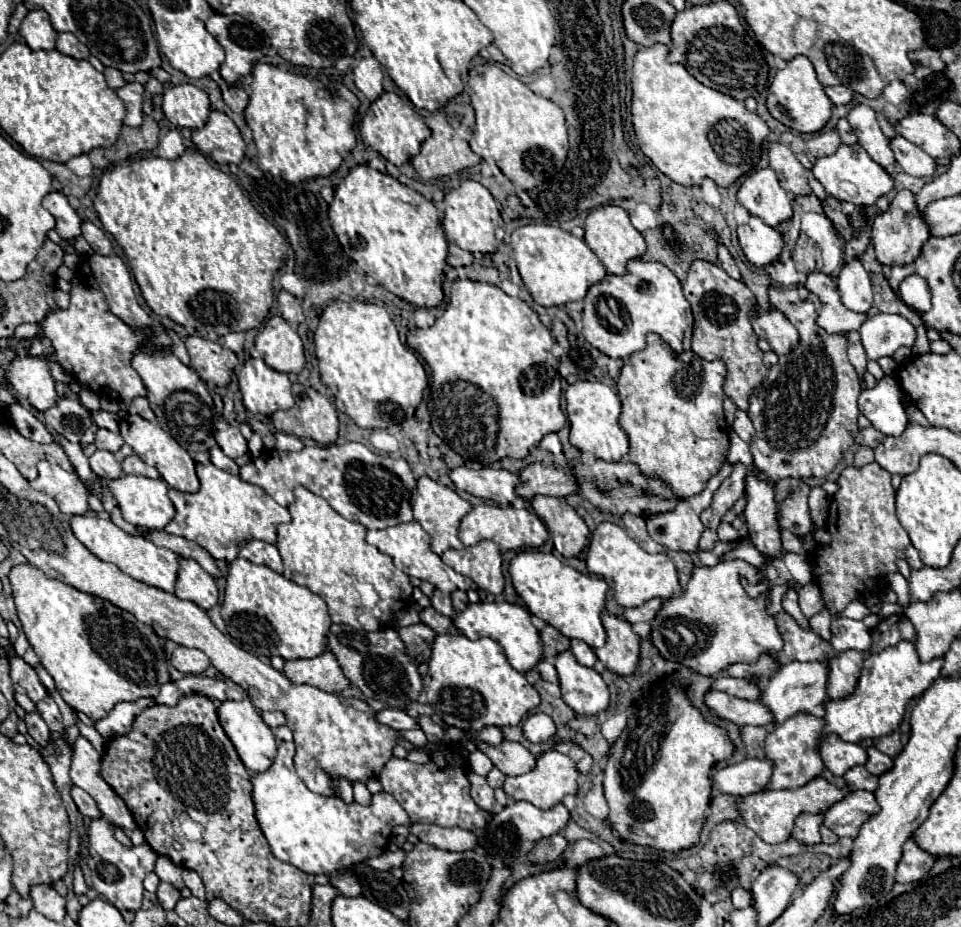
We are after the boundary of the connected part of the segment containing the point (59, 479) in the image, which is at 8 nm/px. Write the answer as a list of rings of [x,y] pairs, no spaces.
[[[41,460],[37,464],[37,470],[39,476],[31,482],[31,486],[53,496],[63,514],[75,516],[85,514],[89,510],[89,492],[73,472],[67,472],[57,464],[49,464],[47,460]]]

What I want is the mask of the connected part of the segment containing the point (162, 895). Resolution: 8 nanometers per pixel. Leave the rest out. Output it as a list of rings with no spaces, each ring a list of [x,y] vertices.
[[[161,882],[159,888],[157,888],[157,898],[159,898],[159,902],[161,902],[161,906],[163,906],[165,910],[173,910],[175,904],[181,900],[181,894],[179,894],[179,890],[177,890],[175,886],[171,886],[169,882]]]

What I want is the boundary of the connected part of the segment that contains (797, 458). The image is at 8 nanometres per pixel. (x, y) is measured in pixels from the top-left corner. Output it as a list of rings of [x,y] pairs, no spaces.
[[[769,286],[769,300],[771,304],[785,314],[785,318],[797,328],[799,332],[799,346],[793,346],[791,352],[785,356],[779,356],[779,362],[769,368],[767,378],[761,386],[753,390],[749,396],[749,418],[755,426],[755,436],[751,440],[751,454],[753,454],[753,466],[763,470],[769,480],[777,482],[781,478],[825,478],[837,462],[843,458],[843,454],[851,448],[855,442],[855,436],[859,432],[857,418],[857,396],[861,392],[859,378],[855,374],[855,368],[847,360],[847,338],[843,334],[827,334],[817,324],[817,314],[821,308],[819,298],[807,290],[805,286],[793,286],[793,288],[781,288],[781,286]]]

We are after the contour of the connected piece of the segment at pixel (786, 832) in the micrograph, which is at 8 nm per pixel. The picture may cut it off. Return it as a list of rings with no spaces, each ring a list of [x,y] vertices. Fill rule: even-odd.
[[[817,776],[813,780],[809,780],[805,786],[795,788],[795,790],[769,790],[769,792],[757,792],[757,794],[749,794],[745,798],[741,798],[739,802],[739,810],[743,816],[743,822],[767,844],[779,844],[785,842],[791,836],[793,830],[793,820],[803,814],[821,814],[827,808],[831,808],[833,804],[841,802],[847,794],[851,794],[851,788],[845,786],[835,786],[829,780],[825,780],[823,776]]]

